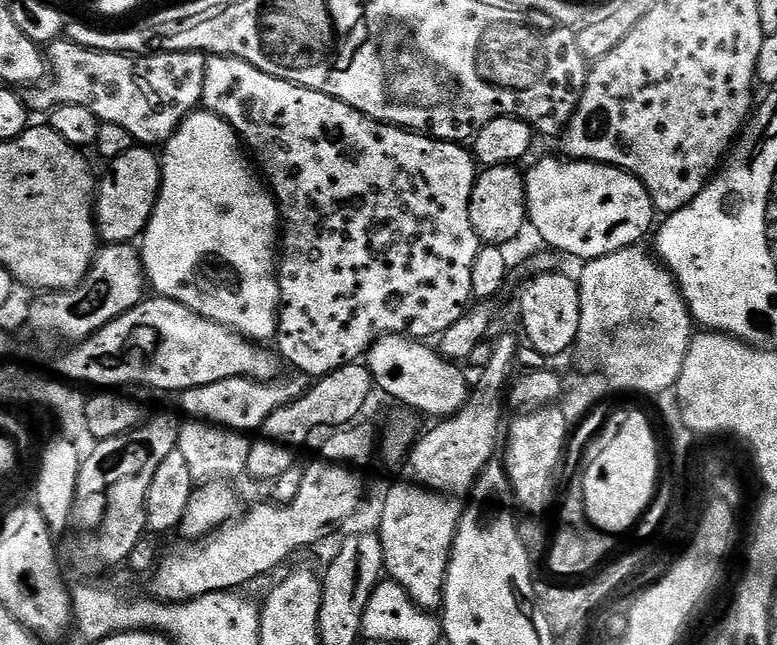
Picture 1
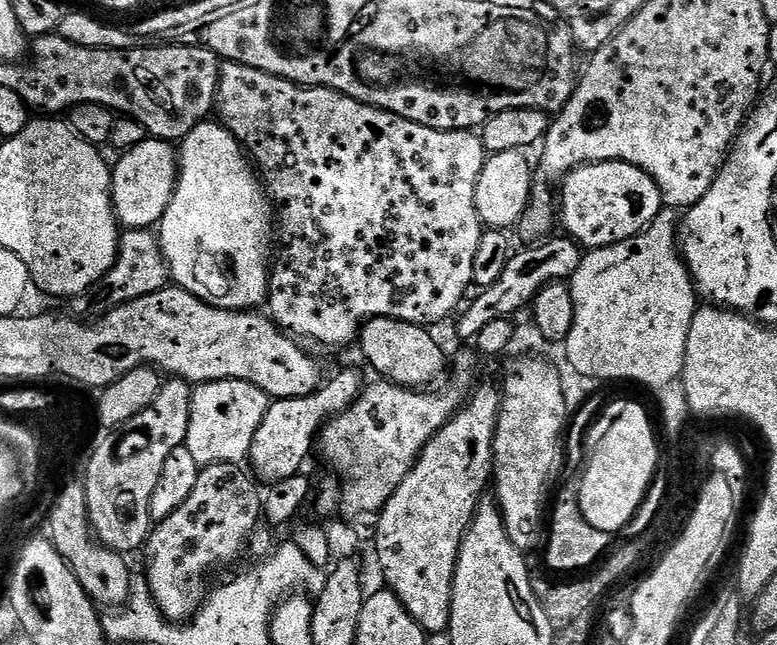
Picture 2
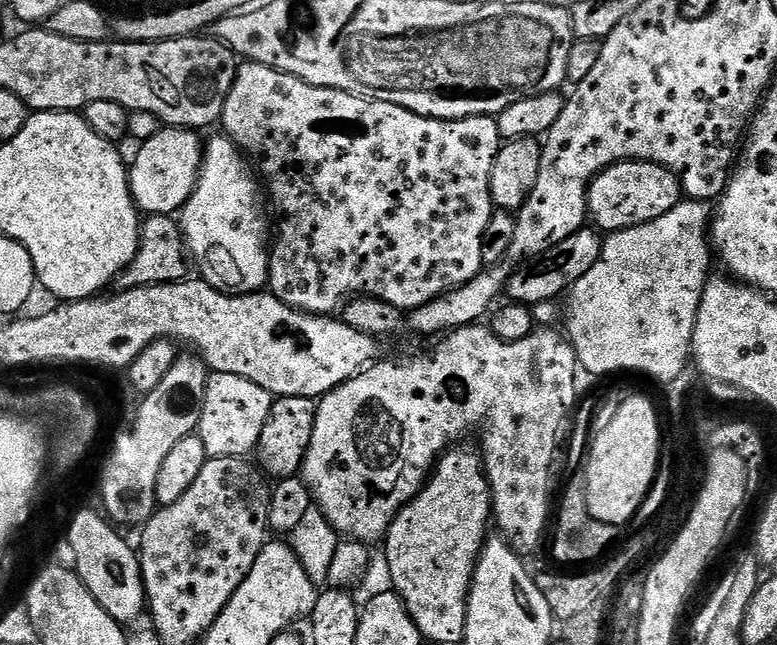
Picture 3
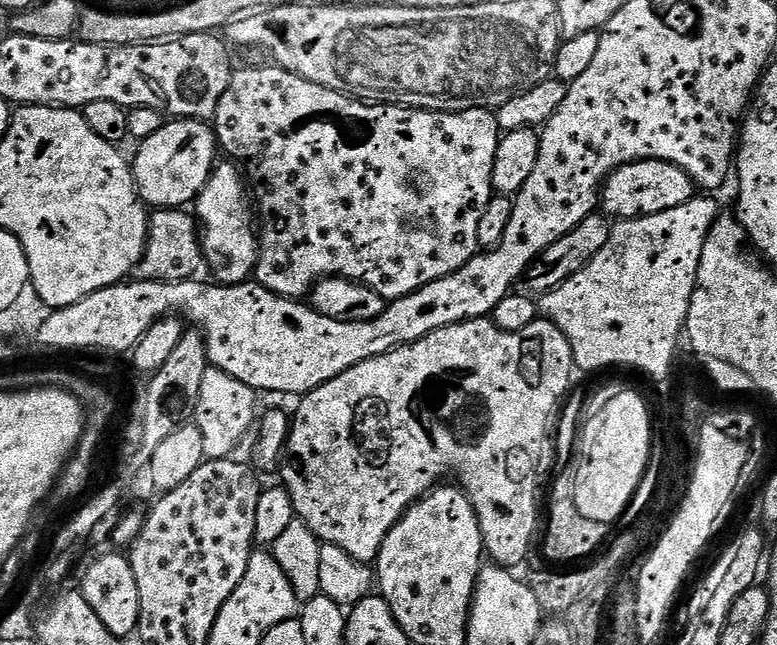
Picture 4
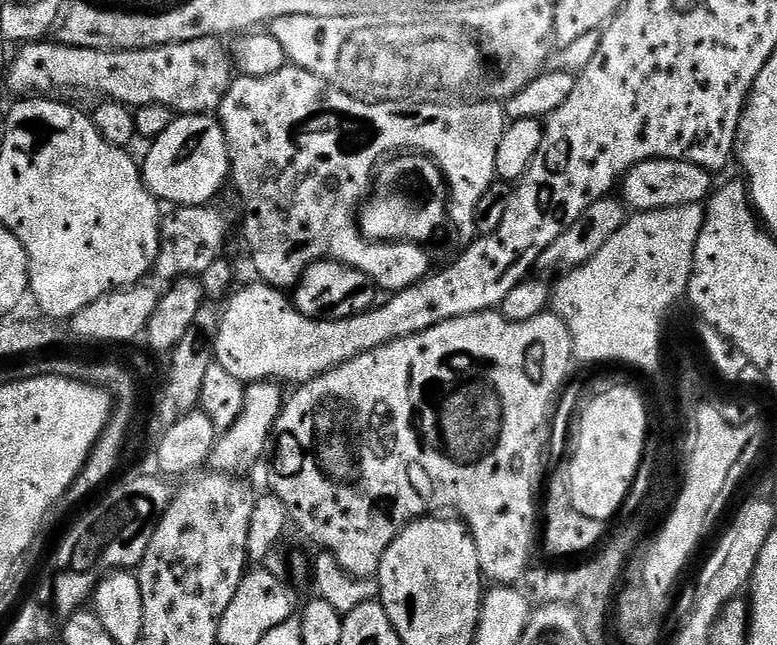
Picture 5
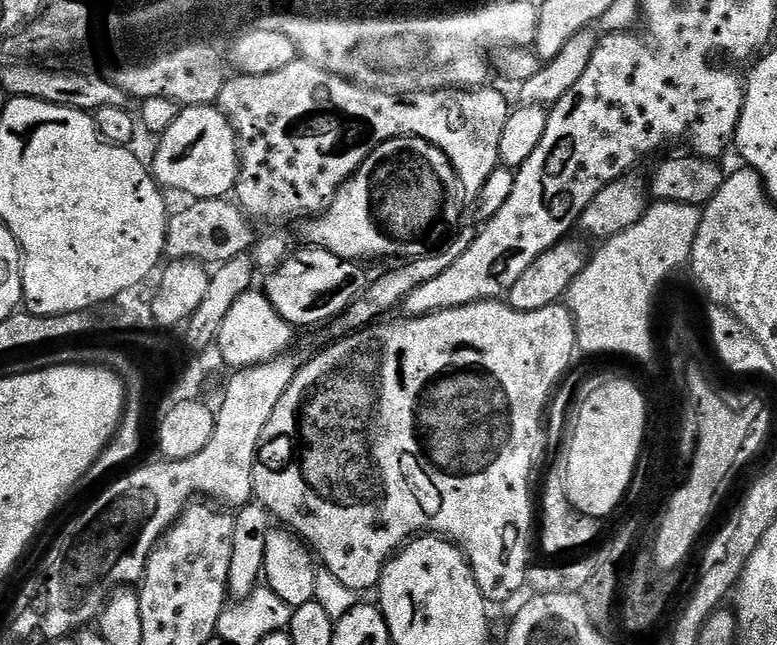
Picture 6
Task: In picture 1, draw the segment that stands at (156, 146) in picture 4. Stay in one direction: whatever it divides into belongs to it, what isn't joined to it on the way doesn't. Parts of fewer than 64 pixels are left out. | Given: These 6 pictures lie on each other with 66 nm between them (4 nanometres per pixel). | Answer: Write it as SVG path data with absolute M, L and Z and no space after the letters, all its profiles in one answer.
M133 146L126 154L115 157L105 174L104 180L99 181L96 193L96 219L98 221L98 232L101 237L105 236L108 244L126 244L135 241L148 226L148 219L152 217L152 211L156 208L156 199L160 197L160 166L161 157L156 156L151 147Z

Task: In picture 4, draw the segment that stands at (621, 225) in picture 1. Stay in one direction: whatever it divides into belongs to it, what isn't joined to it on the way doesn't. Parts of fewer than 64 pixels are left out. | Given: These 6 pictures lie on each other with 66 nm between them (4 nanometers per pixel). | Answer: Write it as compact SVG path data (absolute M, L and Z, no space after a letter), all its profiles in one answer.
M635 160L633 164L624 164L621 168L616 168L604 181L603 211L617 221L633 220L650 214L662 214L662 210L674 210L674 206L682 206L682 202L691 200L697 192L691 176L686 175L678 166L661 160Z

